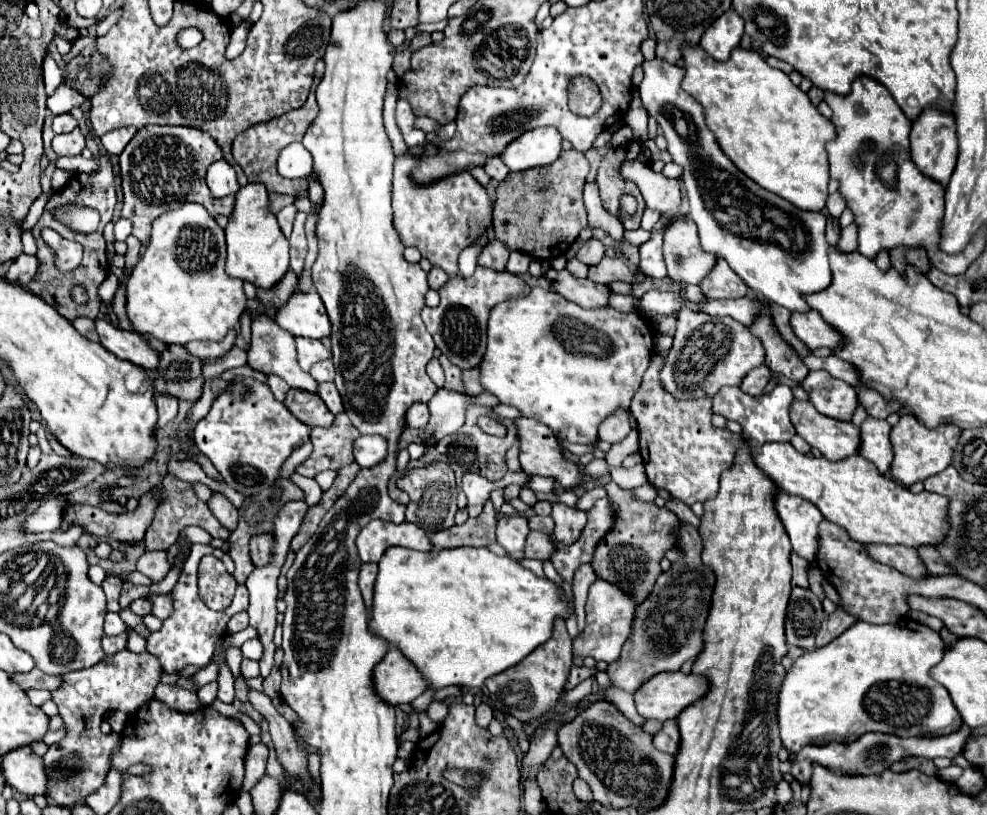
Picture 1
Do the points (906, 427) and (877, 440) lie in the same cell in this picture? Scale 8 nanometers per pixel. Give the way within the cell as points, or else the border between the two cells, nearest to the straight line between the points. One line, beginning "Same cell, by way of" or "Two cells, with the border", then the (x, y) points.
Two cells, with the border (889, 474), (889, 466), (891, 465), (891, 462), (894, 458), (894, 452), (889, 439), (892, 427)

